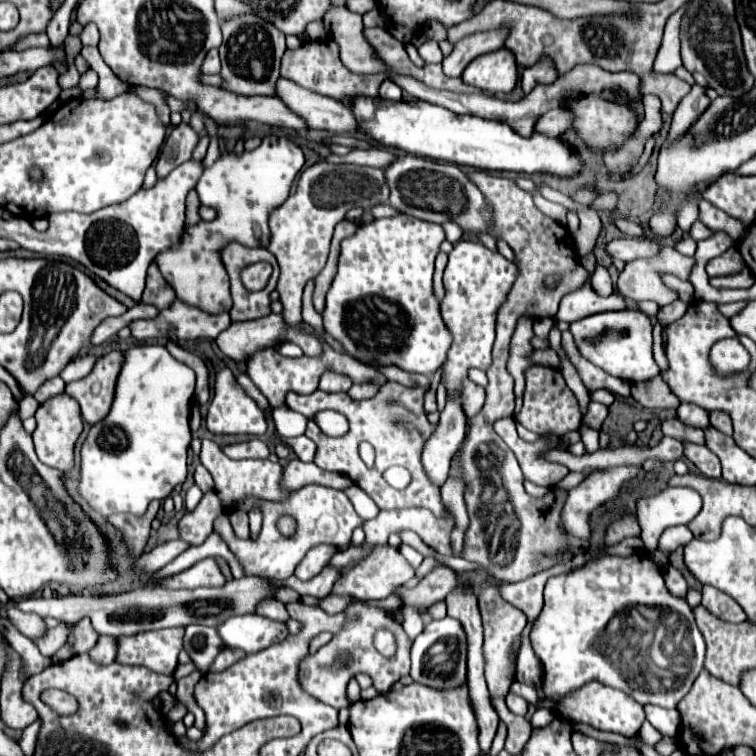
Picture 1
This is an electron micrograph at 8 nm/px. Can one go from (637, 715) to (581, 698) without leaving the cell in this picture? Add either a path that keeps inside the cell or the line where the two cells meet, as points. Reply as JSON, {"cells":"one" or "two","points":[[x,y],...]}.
{"cells":"one","points":[[610,701]]}

